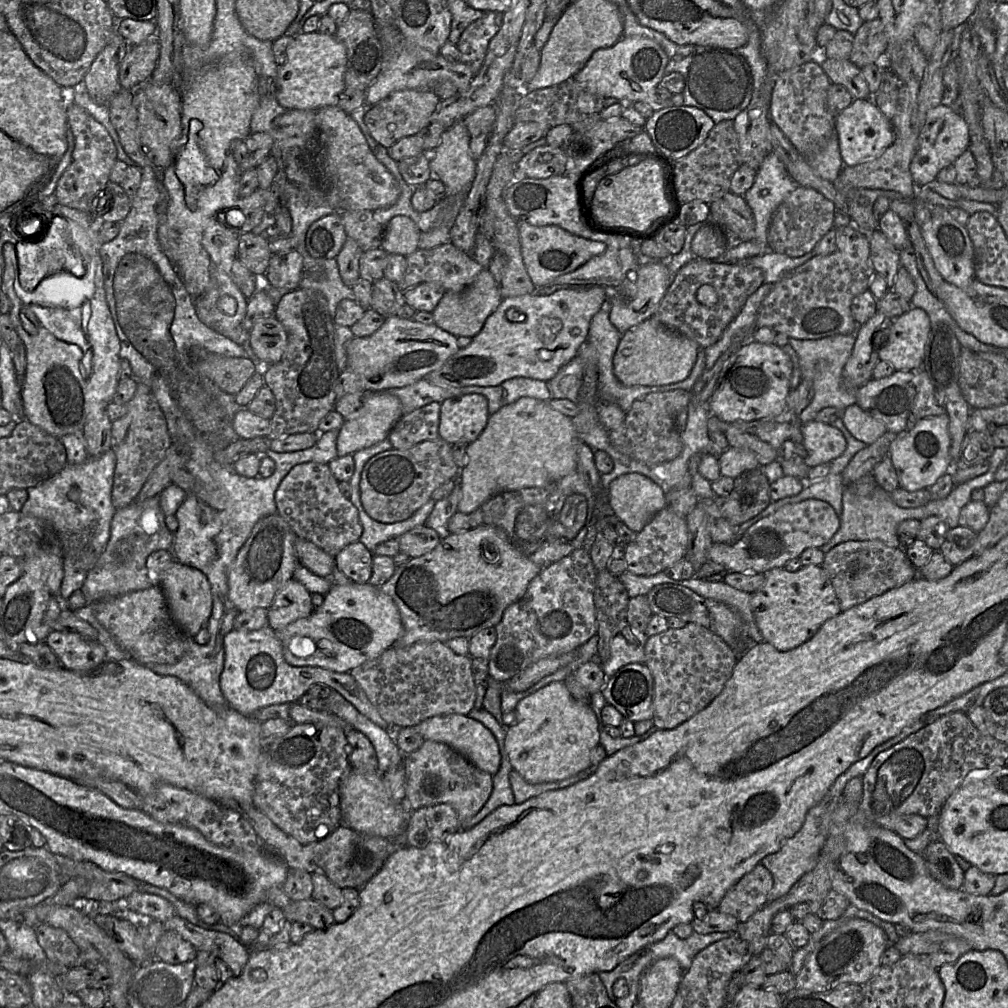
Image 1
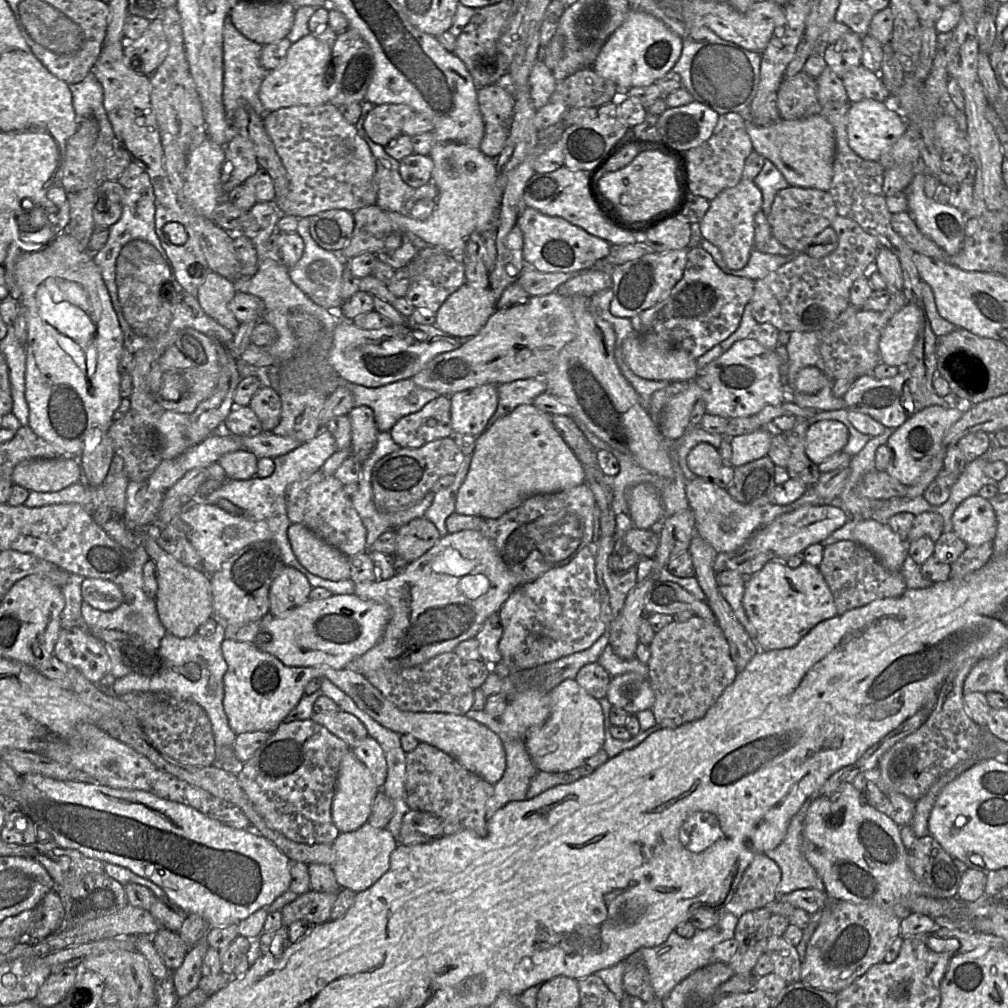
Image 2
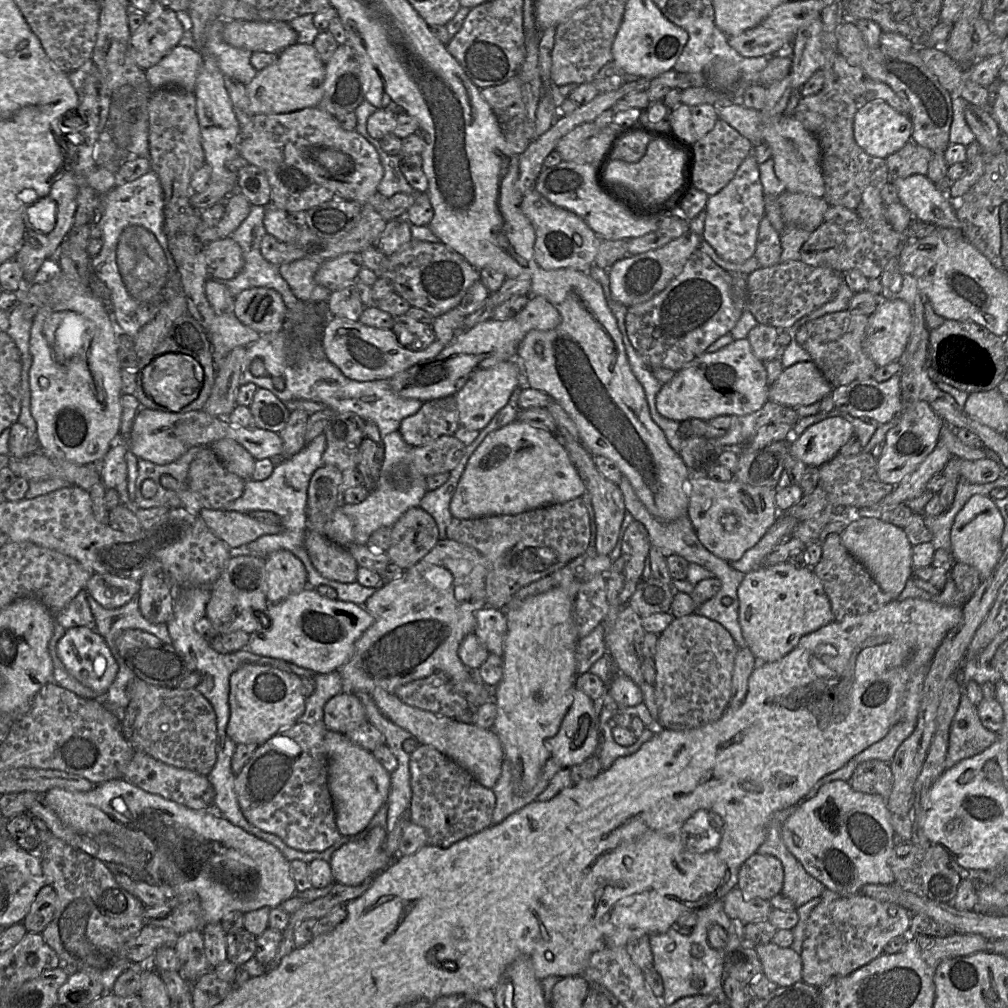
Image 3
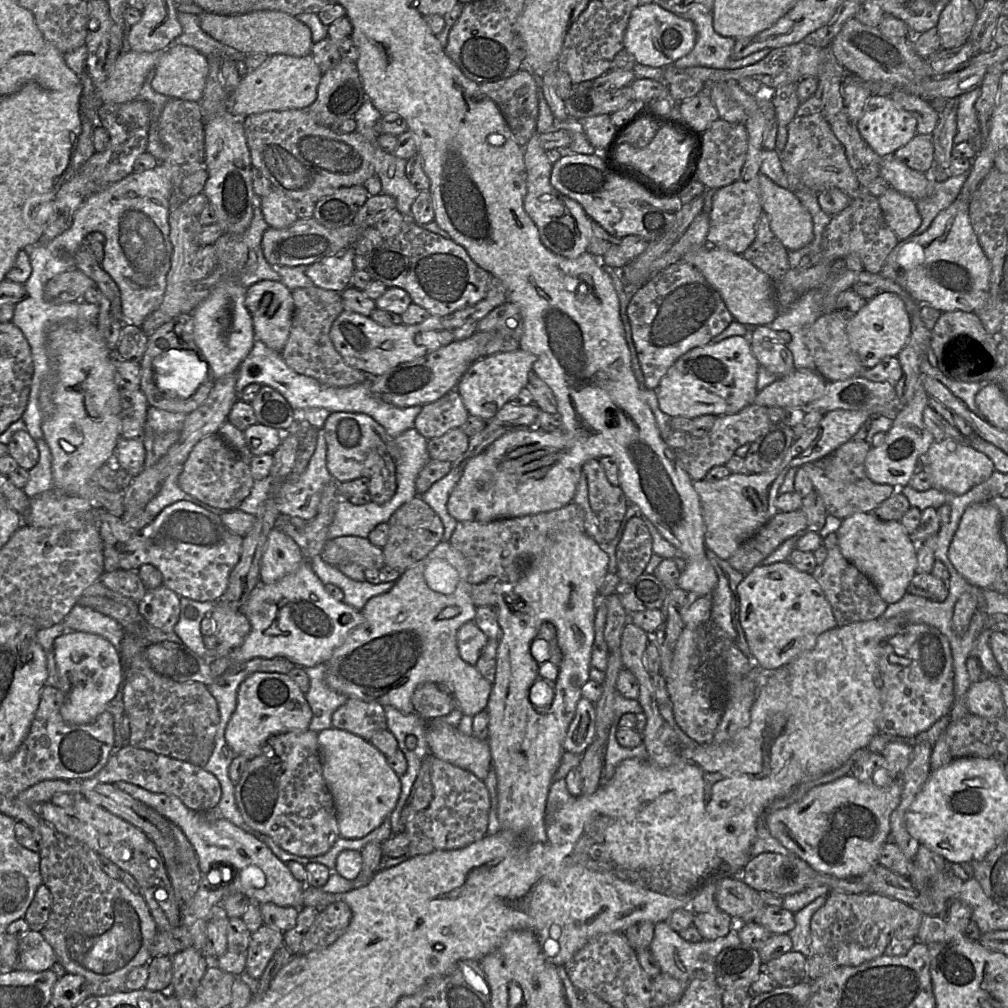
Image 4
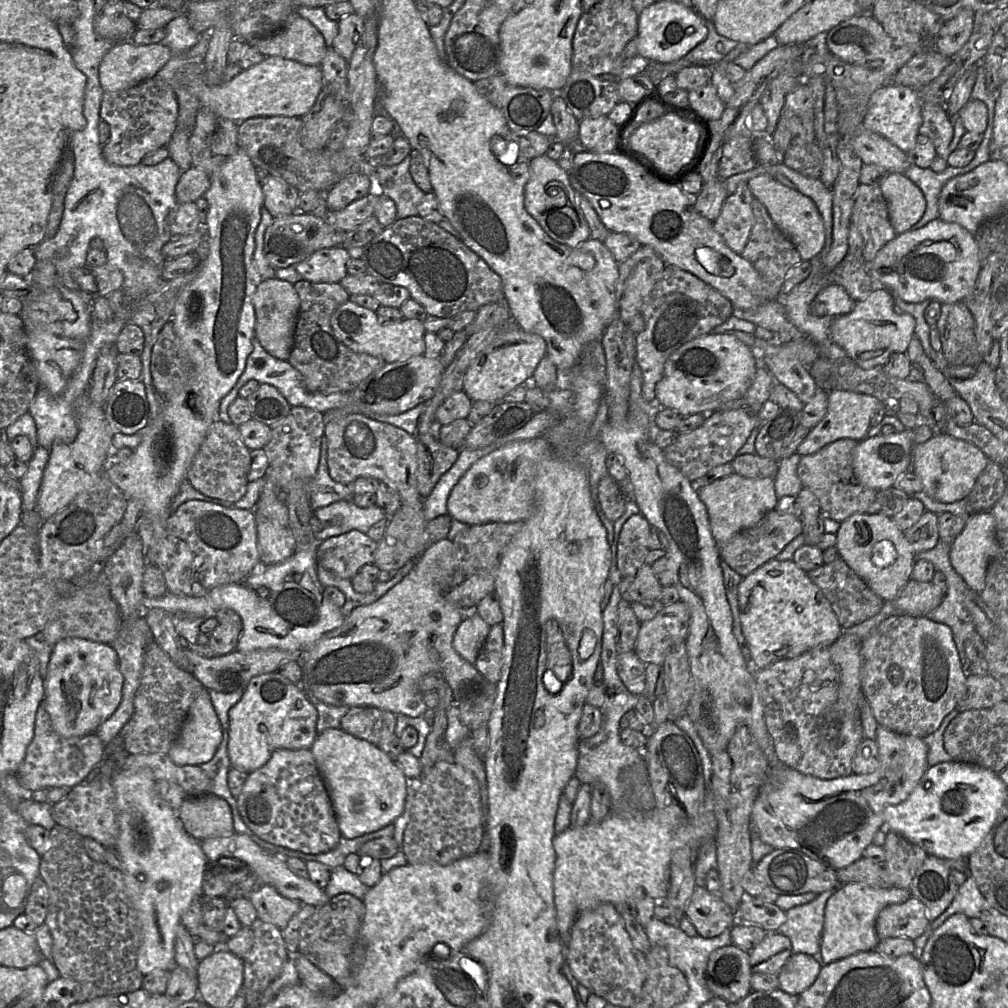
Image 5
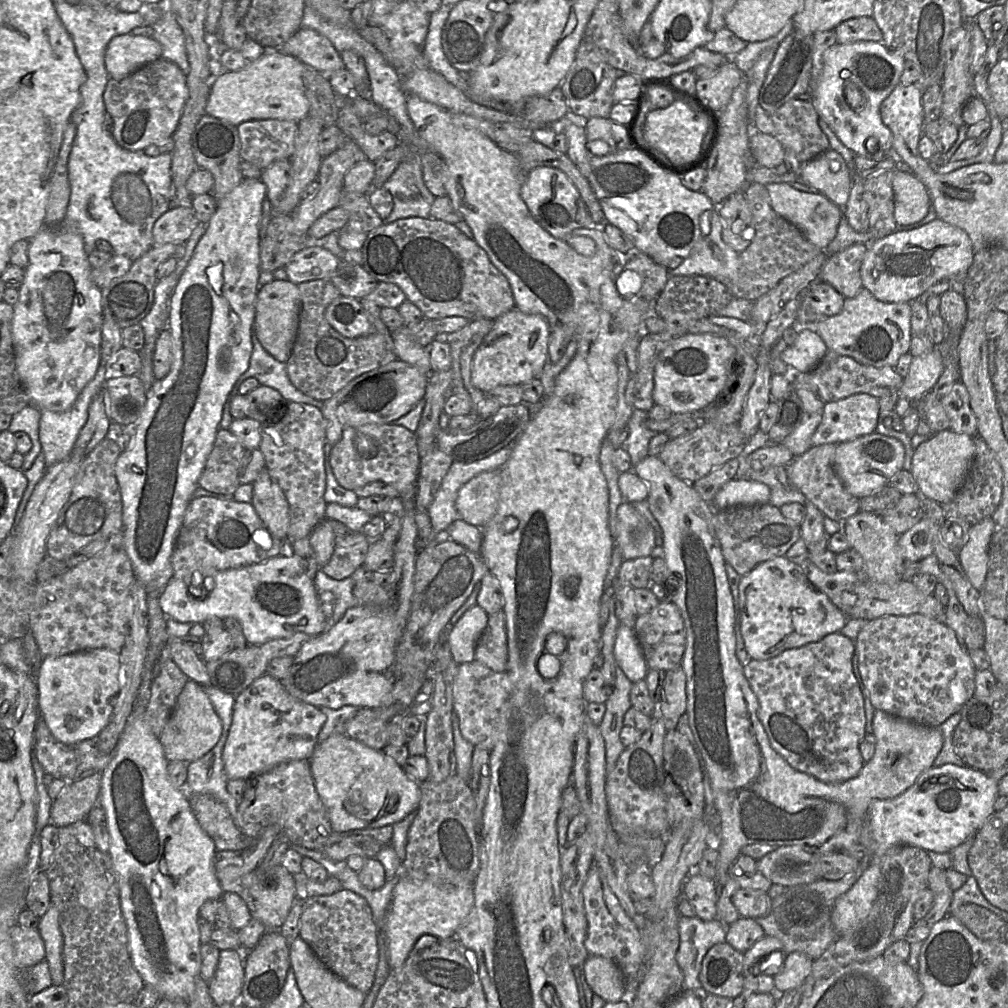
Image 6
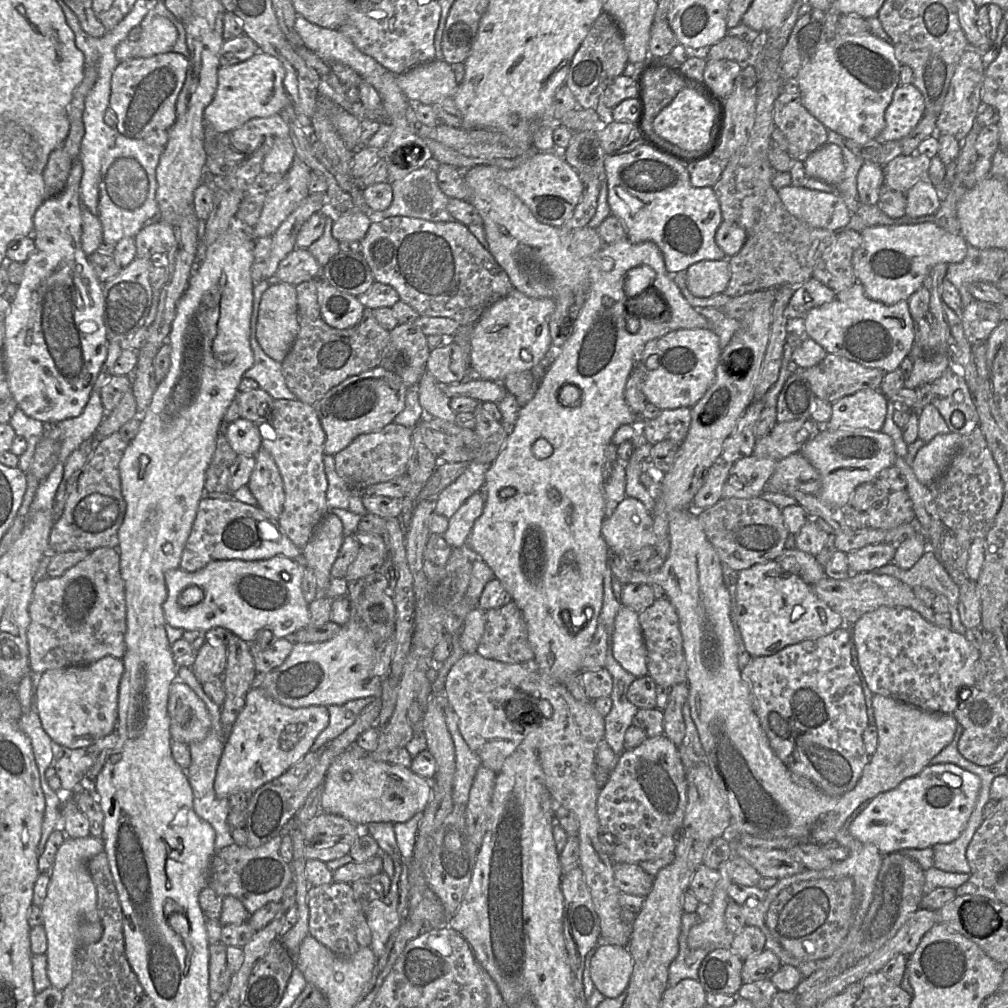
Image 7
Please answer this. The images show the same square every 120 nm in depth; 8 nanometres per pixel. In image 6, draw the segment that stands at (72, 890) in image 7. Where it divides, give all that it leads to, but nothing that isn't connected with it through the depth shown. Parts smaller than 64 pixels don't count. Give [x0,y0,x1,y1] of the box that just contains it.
[38,902,64,985]

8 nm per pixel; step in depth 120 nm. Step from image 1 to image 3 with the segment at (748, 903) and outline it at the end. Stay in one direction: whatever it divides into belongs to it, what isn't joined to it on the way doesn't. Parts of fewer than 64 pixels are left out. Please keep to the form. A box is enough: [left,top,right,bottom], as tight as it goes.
[736,852,783,901]

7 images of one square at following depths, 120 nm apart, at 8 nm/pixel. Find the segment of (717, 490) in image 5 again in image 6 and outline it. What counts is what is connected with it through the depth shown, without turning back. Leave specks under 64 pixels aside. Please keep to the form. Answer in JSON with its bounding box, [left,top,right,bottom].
[712,478,771,511]

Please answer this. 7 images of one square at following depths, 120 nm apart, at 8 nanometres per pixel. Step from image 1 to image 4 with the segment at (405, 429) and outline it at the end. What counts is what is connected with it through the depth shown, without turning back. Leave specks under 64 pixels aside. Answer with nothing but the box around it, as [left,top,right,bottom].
[414,390,468,439]

